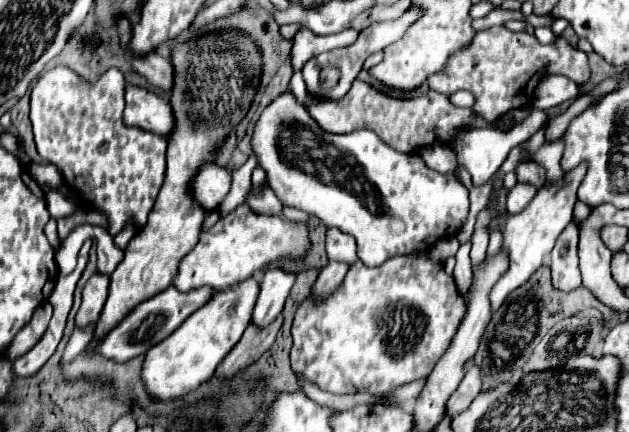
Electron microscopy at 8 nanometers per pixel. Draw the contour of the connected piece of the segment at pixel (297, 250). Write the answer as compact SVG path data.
M241 204L227 216L219 218L213 228L201 232L197 246L181 260L179 274L173 284L179 286L179 290L193 290L199 286L227 290L251 278L253 272L263 270L273 262L279 260L299 262L305 258L309 250L311 250L311 240L305 222L255 214L253 210L247 208L247 204Z

